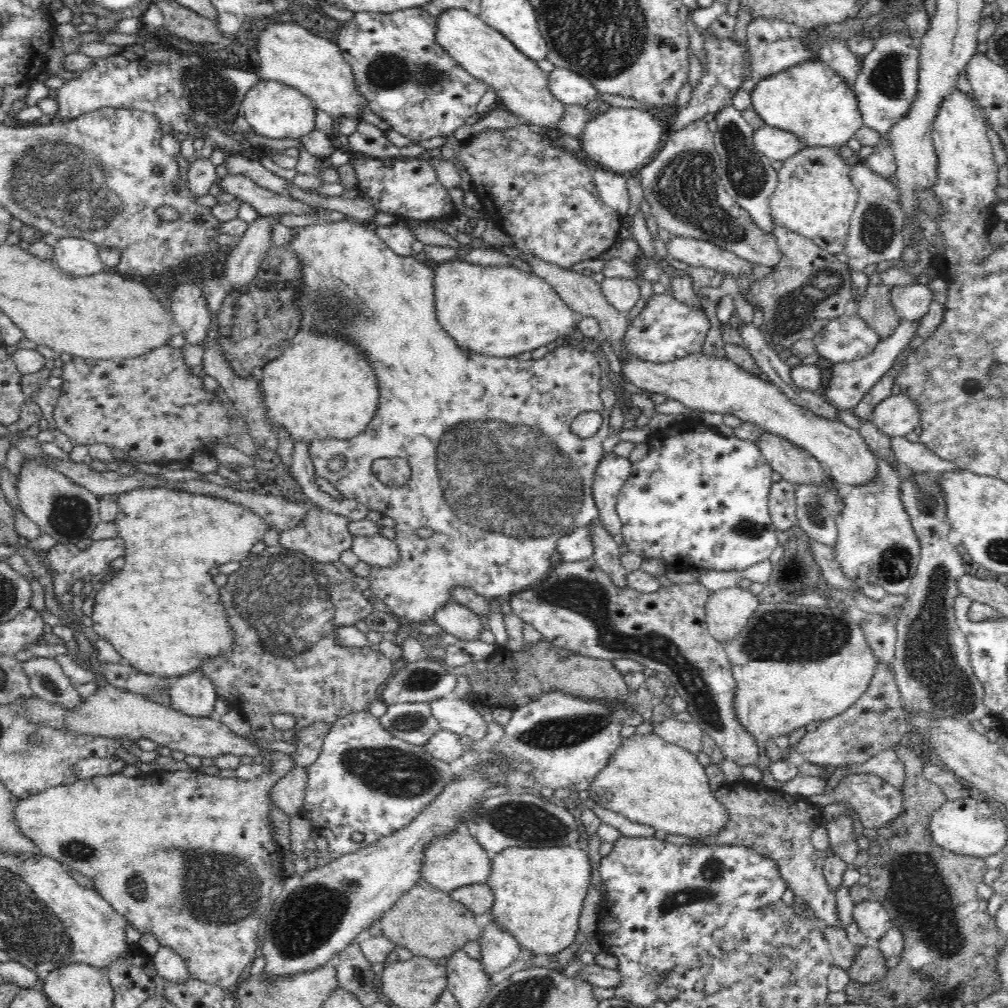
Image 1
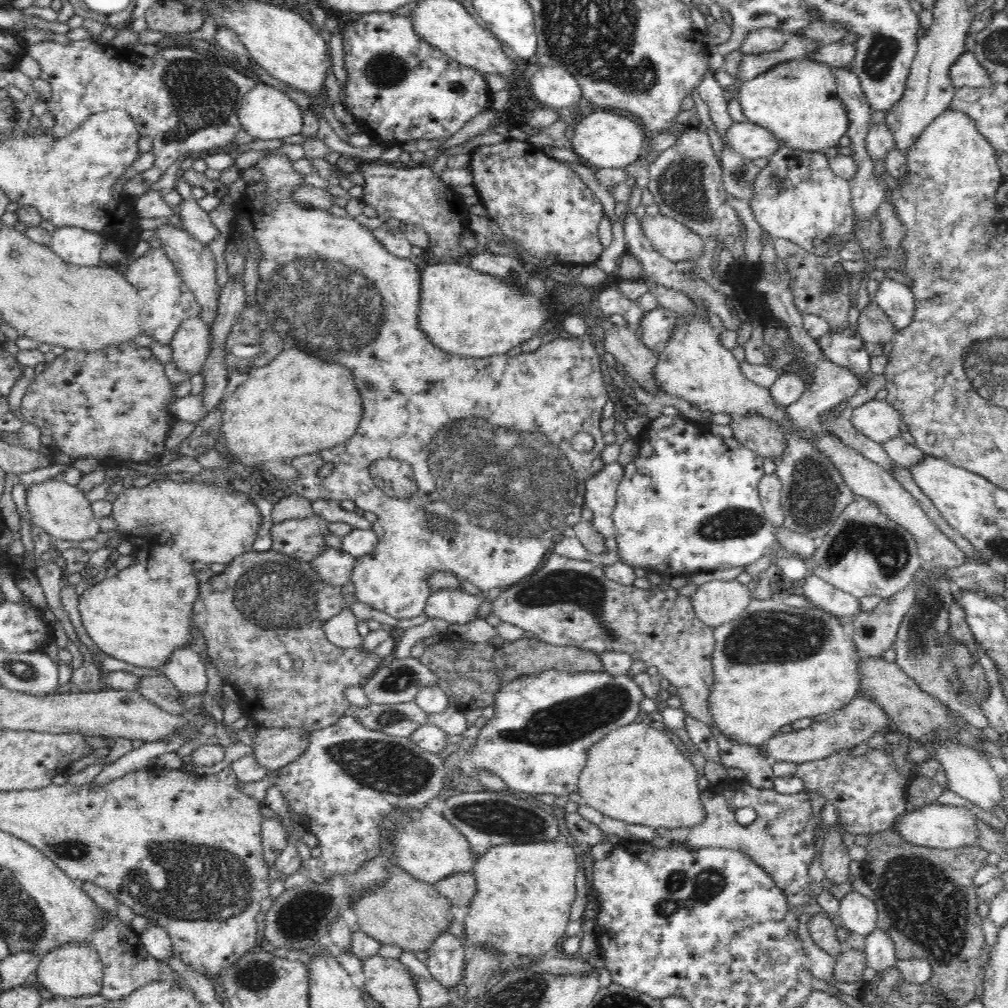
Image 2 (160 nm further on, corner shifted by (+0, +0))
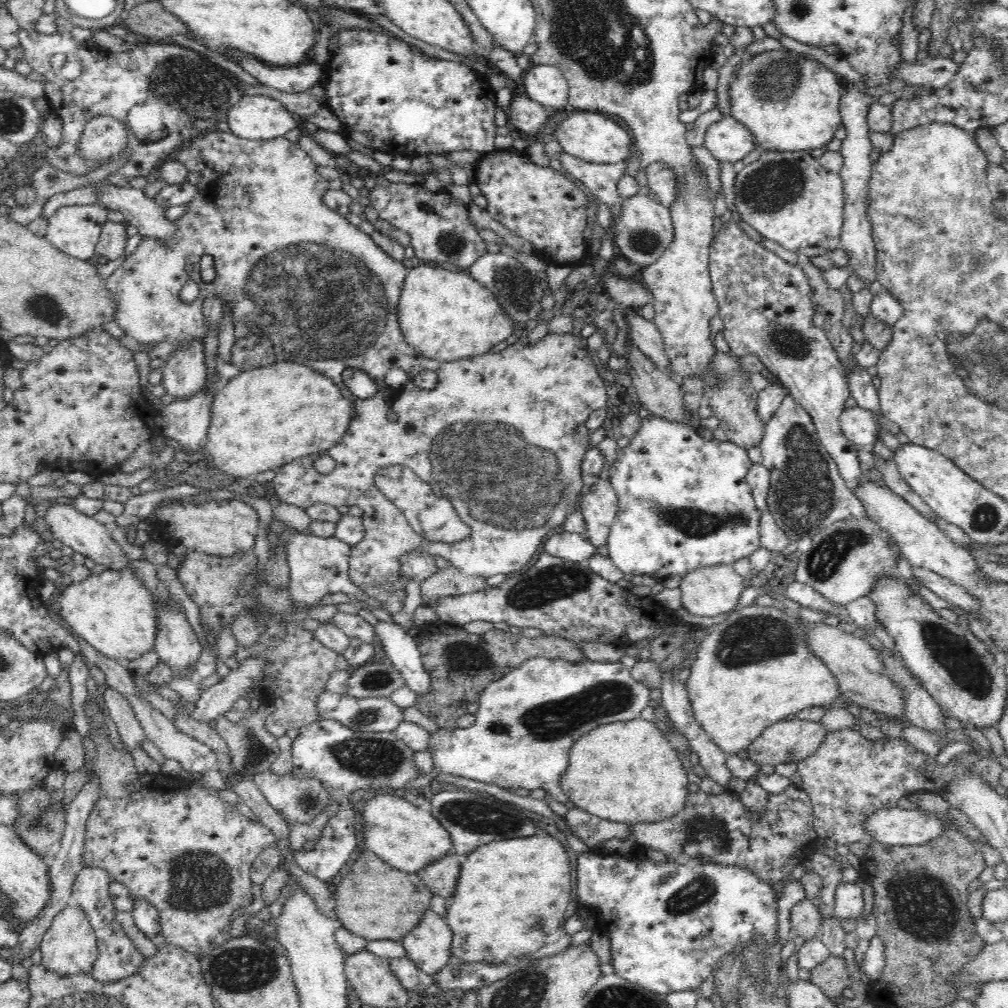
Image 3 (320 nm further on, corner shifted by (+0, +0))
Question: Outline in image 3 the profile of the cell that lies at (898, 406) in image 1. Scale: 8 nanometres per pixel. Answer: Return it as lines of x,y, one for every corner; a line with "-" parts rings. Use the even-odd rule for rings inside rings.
859,406
844,409
839,423
844,437
859,448
876,444
876,440
880,438
879,430
884,427
884,423
880,423
880,418
871,410
864,410

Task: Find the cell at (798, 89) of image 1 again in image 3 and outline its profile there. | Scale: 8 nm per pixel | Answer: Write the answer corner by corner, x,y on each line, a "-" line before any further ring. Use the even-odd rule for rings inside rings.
786,49
753,54
750,60
743,60
741,68
733,73
733,80
729,84
732,105
729,114
747,127
754,135
757,146
766,151
809,151
826,146
834,138
834,132
842,125
840,104
843,96
836,73
812,56

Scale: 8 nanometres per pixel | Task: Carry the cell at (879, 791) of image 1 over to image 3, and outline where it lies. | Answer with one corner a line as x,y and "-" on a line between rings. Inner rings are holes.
844,728
828,731
824,740
820,743
819,749
808,758
797,762
796,774
793,774
790,778
793,786
806,792
811,799
812,809
814,810
814,829
818,839
830,839
836,845
849,846
858,842
870,844
872,837
864,829
864,822
868,820
868,816
874,810
897,807
899,799
906,796
908,790
918,791
918,789
922,789
925,792
942,796
942,792
950,789
951,785
959,778
958,770
962,766
967,768
969,772
973,772
976,777
982,777
986,781
986,785
996,789
1001,782
1000,773
1003,768
990,756
991,753
988,750
975,743
970,752
957,755
945,766
941,766
936,762
936,756
930,756
930,754
919,751
903,736
896,739
886,737
882,742
862,737
854,729

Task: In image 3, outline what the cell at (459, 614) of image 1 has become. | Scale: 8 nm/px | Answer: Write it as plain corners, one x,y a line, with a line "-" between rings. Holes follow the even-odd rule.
450,565
434,571
428,580
422,582
422,602
426,606
432,606
440,597
472,594
484,590
486,586
487,580
484,577
468,575

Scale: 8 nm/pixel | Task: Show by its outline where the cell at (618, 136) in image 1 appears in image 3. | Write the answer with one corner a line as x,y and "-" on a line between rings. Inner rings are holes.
591,111
570,112
572,114
562,120
554,130
554,138
560,143
564,152
584,159
586,162
598,164
616,164
631,156
629,152
631,148
634,148
633,138
620,121

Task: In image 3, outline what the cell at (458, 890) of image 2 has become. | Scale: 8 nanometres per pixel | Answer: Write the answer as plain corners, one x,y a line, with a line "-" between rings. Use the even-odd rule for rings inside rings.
448,852
444,854
444,858
438,858
428,868
424,866
424,870
420,870
417,875
434,895
448,898
455,891
460,868
464,862
464,855

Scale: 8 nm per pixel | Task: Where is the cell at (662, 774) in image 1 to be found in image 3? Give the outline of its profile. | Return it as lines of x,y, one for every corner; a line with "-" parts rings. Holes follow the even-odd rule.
638,717
631,721
600,725
576,740
568,756
568,768
561,774
560,789
574,802
575,808
611,822
636,824
662,822
680,814
686,806
690,794
686,776
688,770
682,767
670,741
651,721

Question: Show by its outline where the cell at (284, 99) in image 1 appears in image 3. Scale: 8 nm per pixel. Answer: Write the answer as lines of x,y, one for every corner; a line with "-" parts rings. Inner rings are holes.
244,95
228,111
227,122
232,134
248,140
269,141
300,127
298,117
264,95

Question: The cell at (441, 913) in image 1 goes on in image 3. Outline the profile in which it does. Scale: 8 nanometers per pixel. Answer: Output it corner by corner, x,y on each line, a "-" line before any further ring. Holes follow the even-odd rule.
367,849
358,852
348,874
336,885
333,893
336,916
338,916
338,921
342,924
343,929
366,940
393,941
406,938
420,924
424,911
429,908
432,895
434,895
416,873
406,873
394,869

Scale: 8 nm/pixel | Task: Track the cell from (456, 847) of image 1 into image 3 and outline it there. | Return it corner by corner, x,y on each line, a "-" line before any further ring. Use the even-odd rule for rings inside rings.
376,794
362,806
362,840
367,850
376,854
386,865
406,872
418,873
434,864
448,852
454,853
454,843
448,831
432,816
403,797

